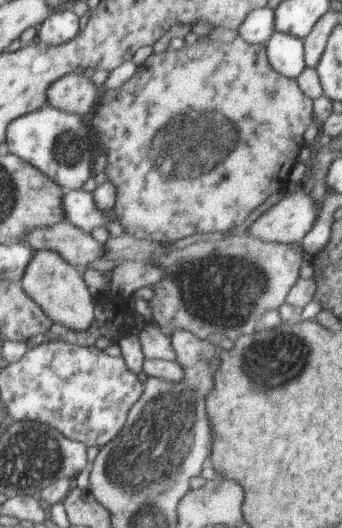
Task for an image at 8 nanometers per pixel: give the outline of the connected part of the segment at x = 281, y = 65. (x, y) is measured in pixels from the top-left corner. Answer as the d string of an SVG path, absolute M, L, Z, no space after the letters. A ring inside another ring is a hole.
M274 31L264 47L274 72L294 80L302 74L306 67L303 39Z

